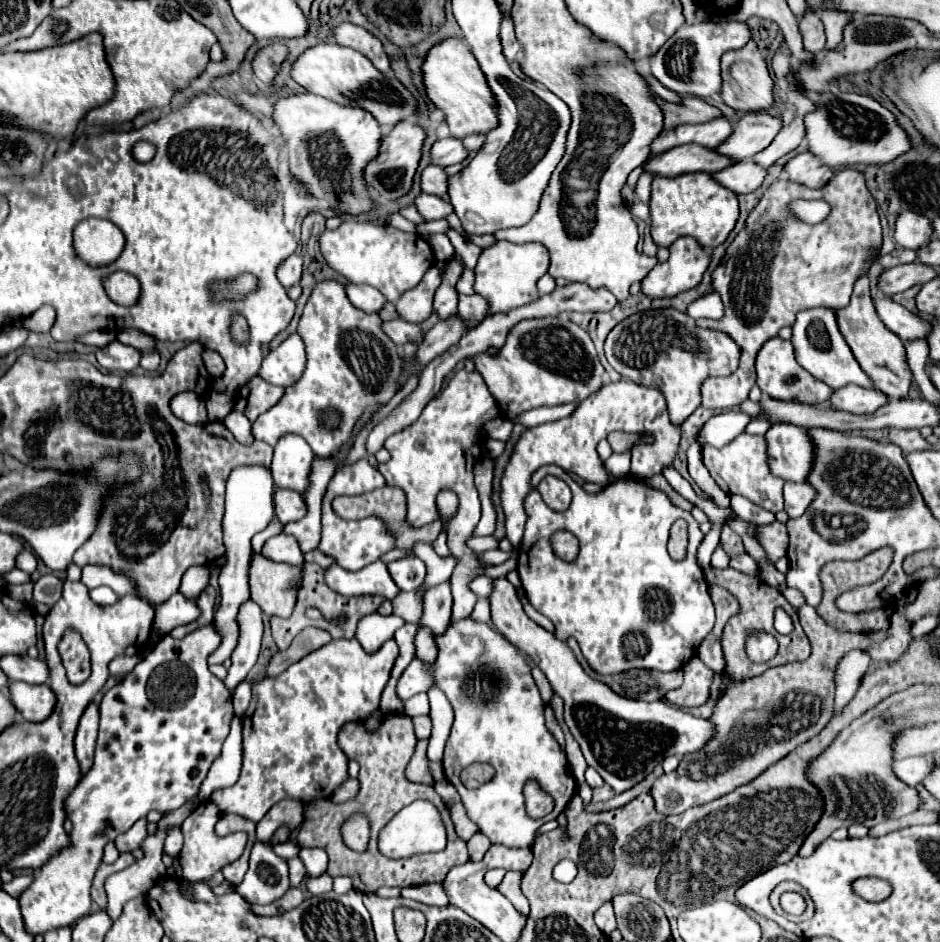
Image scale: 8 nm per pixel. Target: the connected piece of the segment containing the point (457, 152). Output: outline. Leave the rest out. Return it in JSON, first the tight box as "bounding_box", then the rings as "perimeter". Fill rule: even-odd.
{"bounding_box":[432,138,468,166],"perimeter":[[[444,138],[432,146],[432,164],[438,164],[438,166],[464,162],[466,156],[468,156],[468,150],[458,138]]]}

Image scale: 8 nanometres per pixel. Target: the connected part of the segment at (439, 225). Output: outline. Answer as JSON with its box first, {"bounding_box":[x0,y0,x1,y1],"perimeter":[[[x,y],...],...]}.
{"bounding_box":[418,220,448,236],"perimeter":[[[434,220],[434,222],[426,222],[418,226],[418,234],[426,236],[426,234],[436,234],[436,232],[448,232],[448,222],[446,220]]]}

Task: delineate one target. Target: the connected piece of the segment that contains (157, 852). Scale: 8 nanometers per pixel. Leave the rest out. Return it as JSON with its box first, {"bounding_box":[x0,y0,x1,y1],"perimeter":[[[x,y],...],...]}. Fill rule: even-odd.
{"bounding_box":[106,798,198,920],"perimeter":[[[196,798],[196,800],[192,800],[192,804],[184,804],[184,808],[178,808],[176,812],[164,814],[164,816],[162,816],[162,820],[158,822],[158,832],[156,832],[156,834],[152,834],[152,836],[148,836],[148,838],[144,840],[144,846],[142,846],[142,850],[144,850],[144,858],[142,858],[142,860],[138,860],[138,862],[134,862],[134,864],[132,864],[132,866],[128,866],[126,870],[112,874],[112,876],[106,880],[106,892],[108,892],[108,906],[106,906],[106,914],[108,914],[112,920],[118,920],[118,918],[120,918],[122,908],[124,908],[124,904],[126,904],[128,900],[138,898],[138,896],[146,896],[146,892],[148,892],[148,890],[156,884],[156,880],[158,880],[158,878],[162,878],[162,876],[166,874],[166,866],[164,866],[164,862],[162,862],[164,828],[168,828],[168,824],[178,824],[178,826],[180,826],[180,824],[188,818],[188,814],[196,808],[196,804],[198,804],[198,798]]]}

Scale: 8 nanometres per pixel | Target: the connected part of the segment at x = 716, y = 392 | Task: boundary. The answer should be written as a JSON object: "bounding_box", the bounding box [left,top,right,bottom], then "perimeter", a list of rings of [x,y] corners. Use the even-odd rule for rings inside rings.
{"bounding_box":[696,170,882,410],"perimeter":[[[838,170],[830,184],[818,190],[804,188],[786,176],[776,180],[750,212],[744,230],[734,238],[724,260],[712,274],[714,290],[724,300],[724,320],[696,320],[700,328],[724,332],[740,346],[740,364],[732,376],[706,378],[702,382],[702,406],[726,410],[742,404],[756,384],[754,360],[762,344],[778,336],[780,328],[792,326],[800,310],[814,306],[848,306],[856,276],[868,272],[870,256],[878,252],[880,246],[882,228],[876,200],[858,170]],[[796,198],[820,198],[832,204],[828,220],[808,226],[784,216],[784,204]]]}

